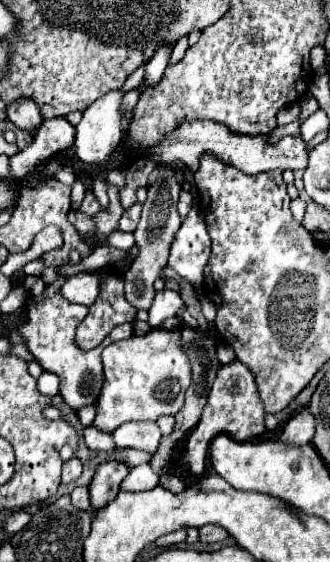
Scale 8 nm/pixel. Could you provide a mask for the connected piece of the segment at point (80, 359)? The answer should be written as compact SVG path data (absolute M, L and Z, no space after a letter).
M54 293L52 297L36 295L30 297L24 305L26 311L26 323L18 327L18 335L26 341L30 353L36 357L36 361L42 365L46 371L54 371L60 377L60 393L68 407L80 409L84 405L96 403L100 389L102 389L102 349L108 347L114 341L126 339L134 333L134 323L122 323L118 325L118 331L112 331L98 347L90 351L82 351L76 345L76 327L82 323L86 317L88 309L84 305L74 305L68 299L62 299L60 293Z

